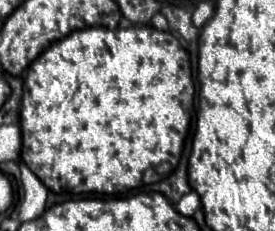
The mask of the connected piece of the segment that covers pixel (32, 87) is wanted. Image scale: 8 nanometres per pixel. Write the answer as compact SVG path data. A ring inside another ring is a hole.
M132 26L132 28L116 28L116 30L108 30L108 28L76 30L68 36L64 36L62 40L50 44L26 70L22 110L20 110L22 160L40 178L40 182L52 192L68 190L70 194L94 192L94 194L100 194L100 196L112 196L112 194L122 194L126 190L134 190L134 188L142 186L142 182L146 182L146 178L150 178L150 182L160 180L160 174L156 170L162 164L168 170L178 164L182 144L184 144L188 124L190 124L192 102L194 102L194 82L192 82L192 72L190 72L190 56L172 32L154 30L152 26Z

